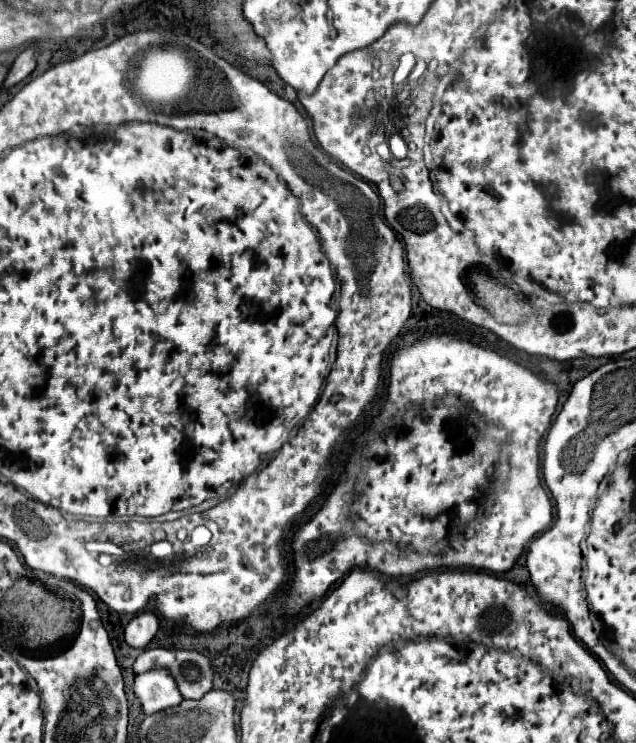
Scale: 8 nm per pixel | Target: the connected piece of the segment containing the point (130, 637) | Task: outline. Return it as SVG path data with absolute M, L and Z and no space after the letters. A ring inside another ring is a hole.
M150 610L140 612L126 626L124 638L132 648L144 648L158 632L158 626L160 626L160 618L156 612L150 612Z

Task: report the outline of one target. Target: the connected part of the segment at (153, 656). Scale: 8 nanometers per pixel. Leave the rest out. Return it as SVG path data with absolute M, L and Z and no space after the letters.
M148 648L134 662L134 672L146 672L150 668L164 666L176 678L176 684L184 698L200 700L212 690L214 668L206 654L198 650L172 650L172 648Z

